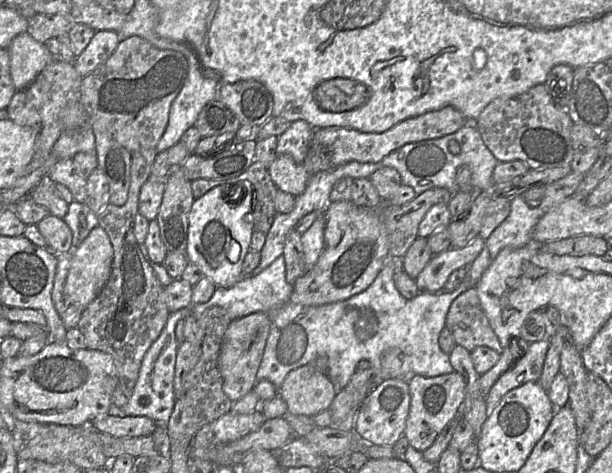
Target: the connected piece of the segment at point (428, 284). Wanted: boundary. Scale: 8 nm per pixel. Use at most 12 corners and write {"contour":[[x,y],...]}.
{"contour":[[485,245],[463,248],[434,255],[415,279],[420,292],[439,293],[449,276],[471,265]]}

